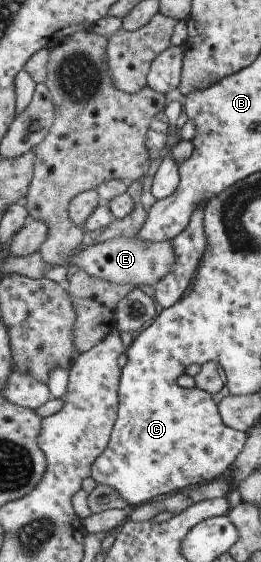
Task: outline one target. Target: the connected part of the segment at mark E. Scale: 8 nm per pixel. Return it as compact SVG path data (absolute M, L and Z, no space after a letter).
M120 236L115 240L92 245L79 253L72 254L68 259L64 259L63 263L68 263L68 266L76 265L78 269L85 269L94 277L115 284L130 283L134 288L140 285L156 287L157 283L170 273L176 263L171 241L147 242L140 241L136 236L131 238Z

